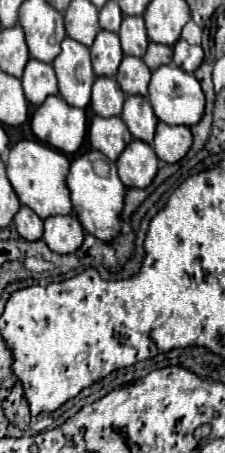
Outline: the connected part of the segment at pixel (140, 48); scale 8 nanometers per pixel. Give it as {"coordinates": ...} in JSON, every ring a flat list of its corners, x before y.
{"coordinates":[[124,17,124,23,122,23,118,35,122,41,122,51,126,55,144,57,144,51,148,47,148,35,146,35,142,17]]}

